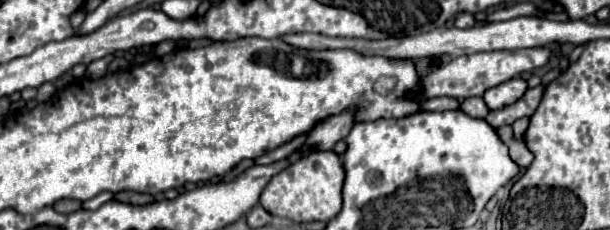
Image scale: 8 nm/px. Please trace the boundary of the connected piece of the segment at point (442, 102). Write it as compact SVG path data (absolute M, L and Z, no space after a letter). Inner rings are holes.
M435 97L421 103L423 111L447 111L447 109L457 109L457 107L459 107L459 101L451 97Z

